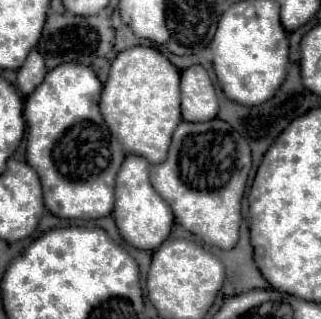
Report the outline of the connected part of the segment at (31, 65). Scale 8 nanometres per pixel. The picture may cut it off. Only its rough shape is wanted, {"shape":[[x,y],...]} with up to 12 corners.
{"shape":[[31,50],[19,68],[17,86],[29,96],[45,78],[43,56]]}

